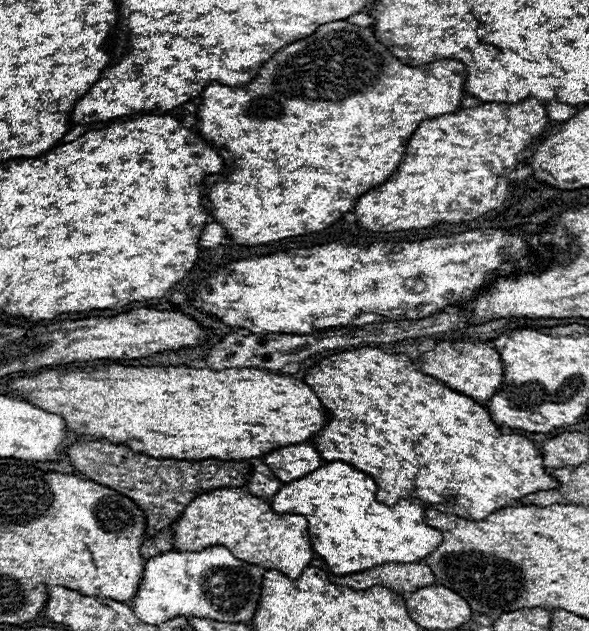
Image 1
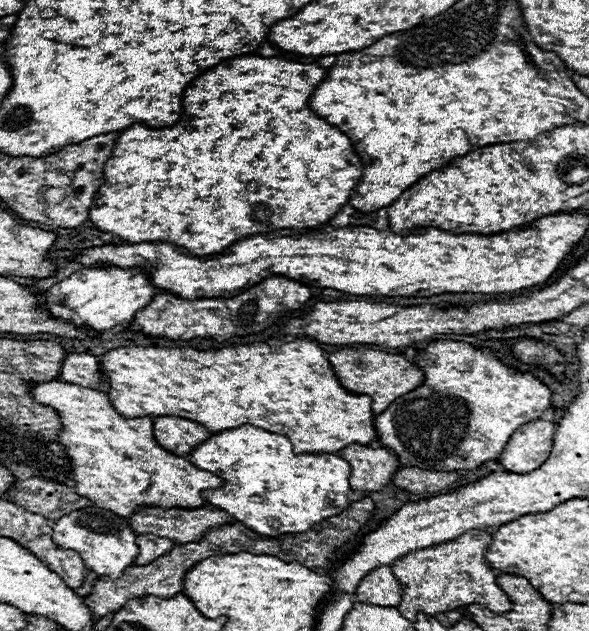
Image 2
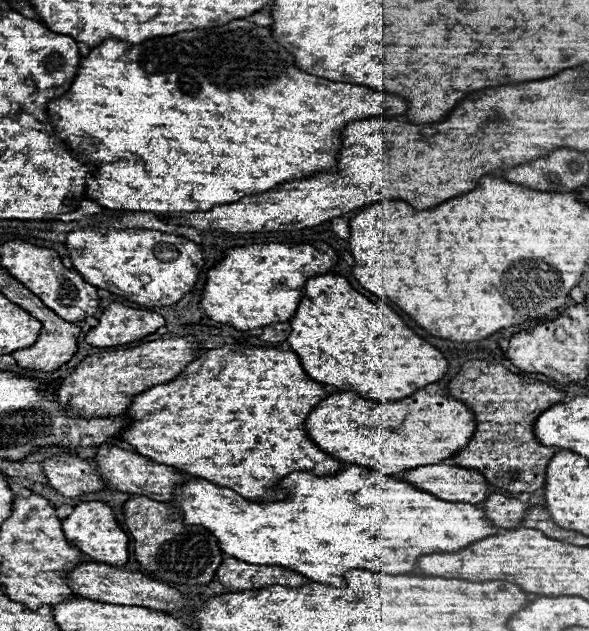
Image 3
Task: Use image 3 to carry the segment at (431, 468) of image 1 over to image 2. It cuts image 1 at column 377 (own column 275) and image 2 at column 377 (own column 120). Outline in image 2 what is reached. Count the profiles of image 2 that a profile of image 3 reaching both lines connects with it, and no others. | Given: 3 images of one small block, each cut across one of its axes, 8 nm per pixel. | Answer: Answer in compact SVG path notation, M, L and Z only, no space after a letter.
M294 340L294 342L284 342L280 346L268 346L268 344L256 344L256 346L240 346L240 348L222 348L222 350L208 350L208 352L200 352L196 348L116 348L110 350L108 354L102 356L102 370L108 372L110 378L110 400L114 400L114 408L116 412L120 412L126 418L140 418L140 416L176 416L176 418L184 418L184 420L192 420L198 422L202 426L206 426L210 432L222 432L222 430L230 430L230 428L238 428L242 424L250 424L274 434L282 434L286 436L292 446L294 452L298 454L338 454L340 450L344 450L350 444L364 444L368 446L370 442L378 440L378 434L374 432L374 412L372 412L372 398L366 394L352 394L348 392L340 380L334 376L332 364L328 362L324 350L314 342L314 340Z

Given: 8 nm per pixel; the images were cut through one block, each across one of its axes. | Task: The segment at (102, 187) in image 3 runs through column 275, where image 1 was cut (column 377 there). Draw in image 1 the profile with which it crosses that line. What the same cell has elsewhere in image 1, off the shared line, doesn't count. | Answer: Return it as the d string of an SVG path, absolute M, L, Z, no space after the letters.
M348 20L322 24L322 28L318 28L314 34L306 36L304 40L298 40L298 42L278 50L266 64L262 64L258 76L252 82L248 82L246 86L236 88L236 86L222 86L218 82L210 82L206 86L206 90L202 92L202 104L198 106L198 114L196 114L198 116L196 132L204 140L212 142L218 148L218 154L224 158L224 172L212 174L204 180L206 198L212 204L210 214L230 232L230 238L236 244L244 244L244 246L268 244L268 242L276 242L276 240L290 238L290 236L320 232L320 230L332 226L346 212L352 212L356 200L364 192L368 192L376 186L382 186L396 172L396 168L404 156L406 144L408 144L410 136L414 134L414 130L420 126L420 122L460 110L460 104L464 98L464 82L466 82L466 66L462 62L438 60L438 62L430 62L430 64L424 64L418 68L406 66L376 38L376 34L370 26L356 26L356 24L350 24Z

